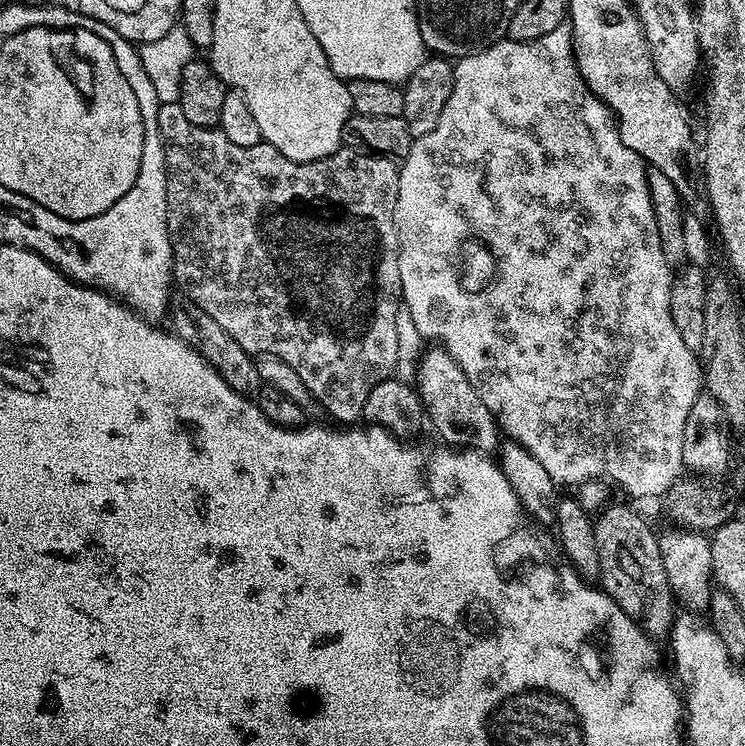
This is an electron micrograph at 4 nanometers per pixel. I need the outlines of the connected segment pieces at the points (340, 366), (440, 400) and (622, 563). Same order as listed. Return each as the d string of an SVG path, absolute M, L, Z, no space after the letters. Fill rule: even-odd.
M179 103L161 104L156 121L158 122L160 137L164 143L164 165L168 171L168 177L166 178L166 210L168 211L168 233L172 243L172 274L175 287L179 291L181 288L187 299L193 300L202 310L206 310L206 314L210 314L210 318L214 318L214 322L218 322L218 326L222 326L222 330L226 330L226 334L230 334L230 338L234 338L234 342L238 342L238 346L242 346L242 350L256 356L274 354L274 358L282 358L282 362L289 364L293 368L294 374L298 374L298 378L302 378L302 382L311 392L312 399L317 405L320 403L334 419L341 420L341 422L336 421L341 425L355 425L364 415L366 398L370 394L370 390L374 390L374 386L378 386L378 382L389 379L395 373L396 363L398 362L398 326L396 325L396 319L398 318L398 310L402 306L402 278L398 274L400 243L398 242L396 223L394 222L394 210L398 198L398 178L400 177L397 161L389 160L387 156L372 156L369 152L359 152L353 148L341 146L337 152L326 158L318 158L310 162L294 162L290 158L286 158L286 154L282 154L269 144L262 142L258 146L234 146L234 142L230 142L230 138L226 138L226 134L222 134L219 127L203 128L202 126L194 126L194 122L190 122L186 118L186 114L182 114Z
M432 346L421 353L417 364L414 384L423 402L424 412L430 424L436 428L445 443L452 446L476 448L482 452L497 449L500 441L500 427L469 378L463 373L448 351Z
M611 504L599 509L593 526L600 559L599 587L612 596L621 610L649 636L667 637L672 631L672 621L678 615L678 604L662 564L660 537L656 532L652 533L651 526L630 505Z

